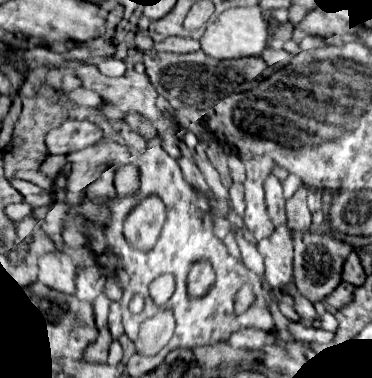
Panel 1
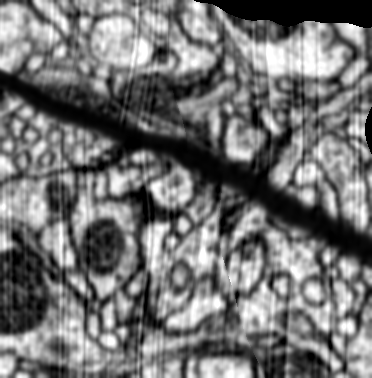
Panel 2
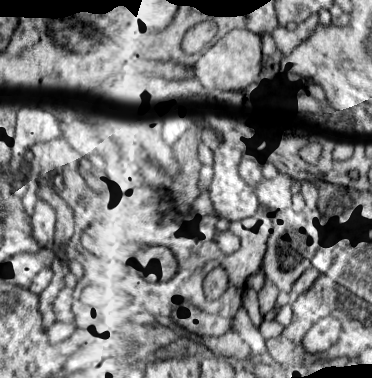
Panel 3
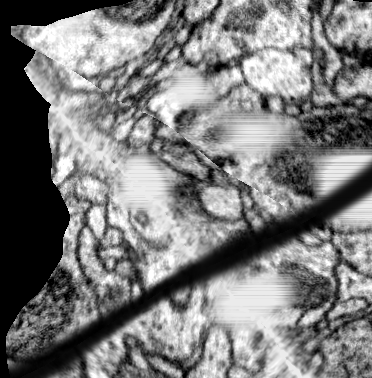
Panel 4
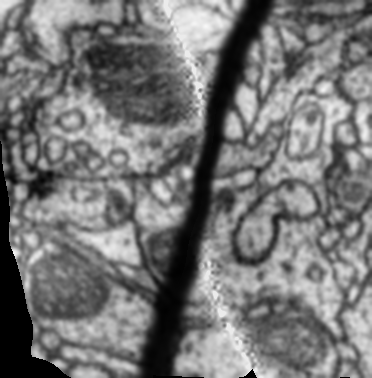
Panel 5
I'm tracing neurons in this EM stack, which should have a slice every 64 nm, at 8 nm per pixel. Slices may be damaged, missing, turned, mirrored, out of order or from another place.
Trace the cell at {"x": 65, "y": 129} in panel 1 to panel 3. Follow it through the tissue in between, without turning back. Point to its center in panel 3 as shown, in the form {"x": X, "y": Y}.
{"x": 32, "y": 125}

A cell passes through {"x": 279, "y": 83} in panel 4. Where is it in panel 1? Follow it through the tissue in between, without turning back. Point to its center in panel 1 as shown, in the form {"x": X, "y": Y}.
{"x": 237, "y": 32}

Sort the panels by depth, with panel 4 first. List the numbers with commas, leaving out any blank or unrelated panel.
4, 5, 2, 3, 1

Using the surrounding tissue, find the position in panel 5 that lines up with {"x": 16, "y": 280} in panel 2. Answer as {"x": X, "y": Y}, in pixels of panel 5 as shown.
{"x": 70, "y": 272}

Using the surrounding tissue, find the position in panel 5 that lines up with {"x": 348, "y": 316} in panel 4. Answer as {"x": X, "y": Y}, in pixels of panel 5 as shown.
{"x": 134, "y": 286}

